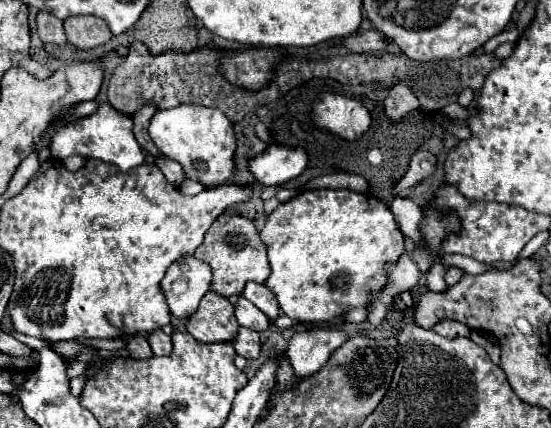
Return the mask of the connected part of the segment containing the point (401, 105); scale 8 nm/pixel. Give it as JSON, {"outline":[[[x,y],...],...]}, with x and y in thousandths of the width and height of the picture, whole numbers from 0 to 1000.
{"outline":[[[724,189],[699,231],[699,264],[713,283],[724,283],[728,273],[735,273],[735,264],[742,264],[757,250],[760,250],[760,236],[757,236],[746,199],[739,199],[731,189]]]}

